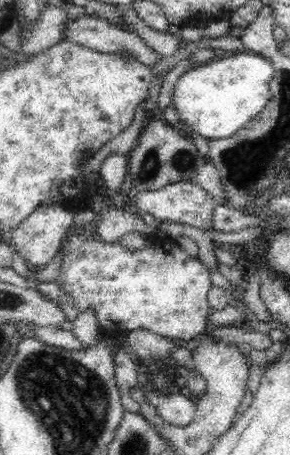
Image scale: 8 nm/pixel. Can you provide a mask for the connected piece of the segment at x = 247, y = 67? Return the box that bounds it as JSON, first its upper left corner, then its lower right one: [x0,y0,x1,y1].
[173,50,274,139]

